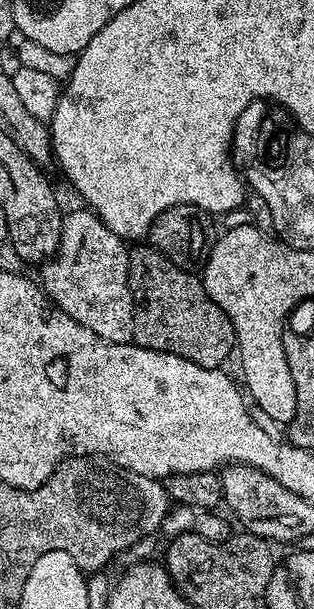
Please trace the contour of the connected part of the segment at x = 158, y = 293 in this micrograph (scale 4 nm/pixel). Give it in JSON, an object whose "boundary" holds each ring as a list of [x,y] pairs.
{"boundary":[[[150,244],[132,245],[127,263],[127,283],[131,299],[135,301],[134,345],[181,356],[206,370],[220,369],[224,365],[222,362],[230,354],[232,357],[236,349],[235,329],[229,316],[225,316],[205,292],[202,277],[190,270],[182,270]]]}

